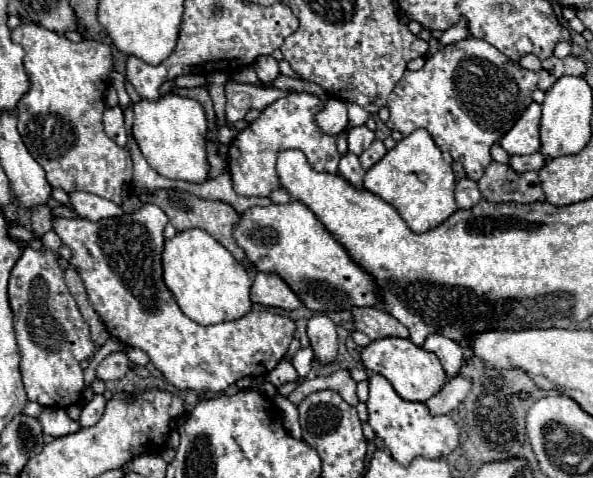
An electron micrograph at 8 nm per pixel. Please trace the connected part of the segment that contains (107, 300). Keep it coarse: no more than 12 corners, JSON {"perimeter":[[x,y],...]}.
{"perimeter":[[165,212],[53,216],[111,336],[177,390],[283,360],[293,320],[201,326],[163,282]]}

